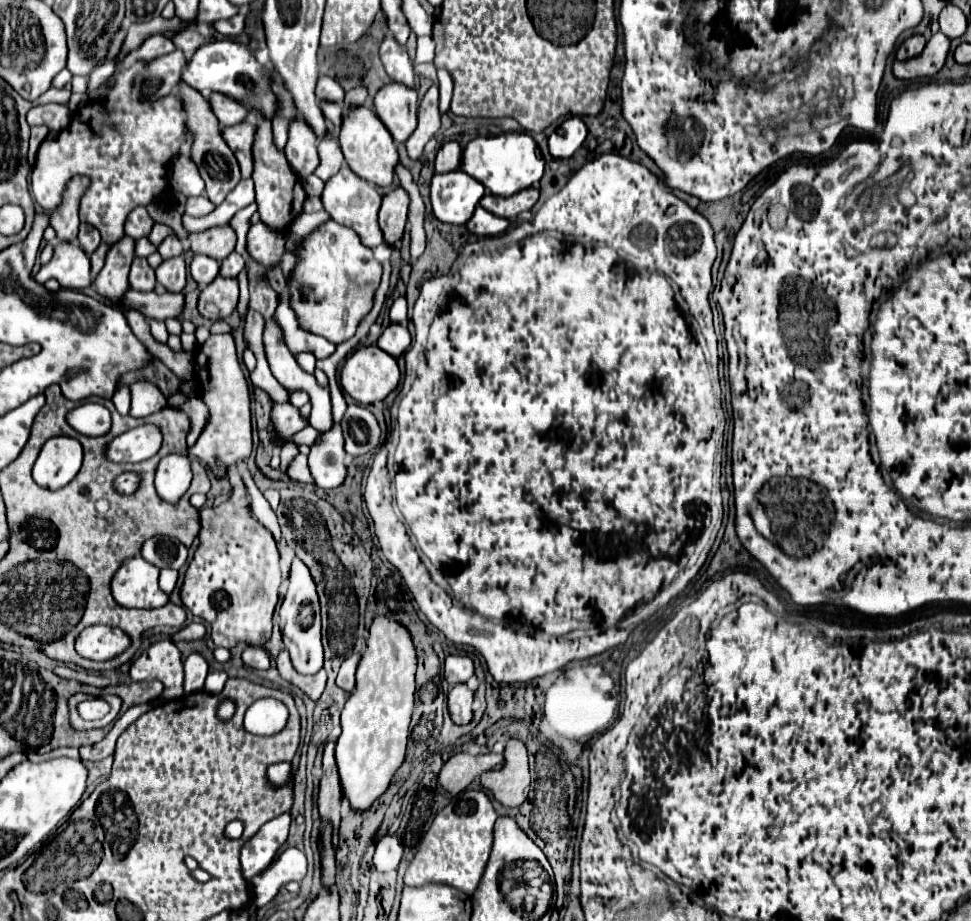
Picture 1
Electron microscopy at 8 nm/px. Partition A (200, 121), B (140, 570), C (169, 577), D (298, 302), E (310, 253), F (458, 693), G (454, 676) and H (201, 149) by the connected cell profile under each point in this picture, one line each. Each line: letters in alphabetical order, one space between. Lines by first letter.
A H
B
C
D E
F
G

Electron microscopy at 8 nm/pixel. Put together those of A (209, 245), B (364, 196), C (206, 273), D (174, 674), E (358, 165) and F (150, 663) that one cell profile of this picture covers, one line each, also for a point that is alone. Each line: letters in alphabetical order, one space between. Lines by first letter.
A
B
C
D F
E

